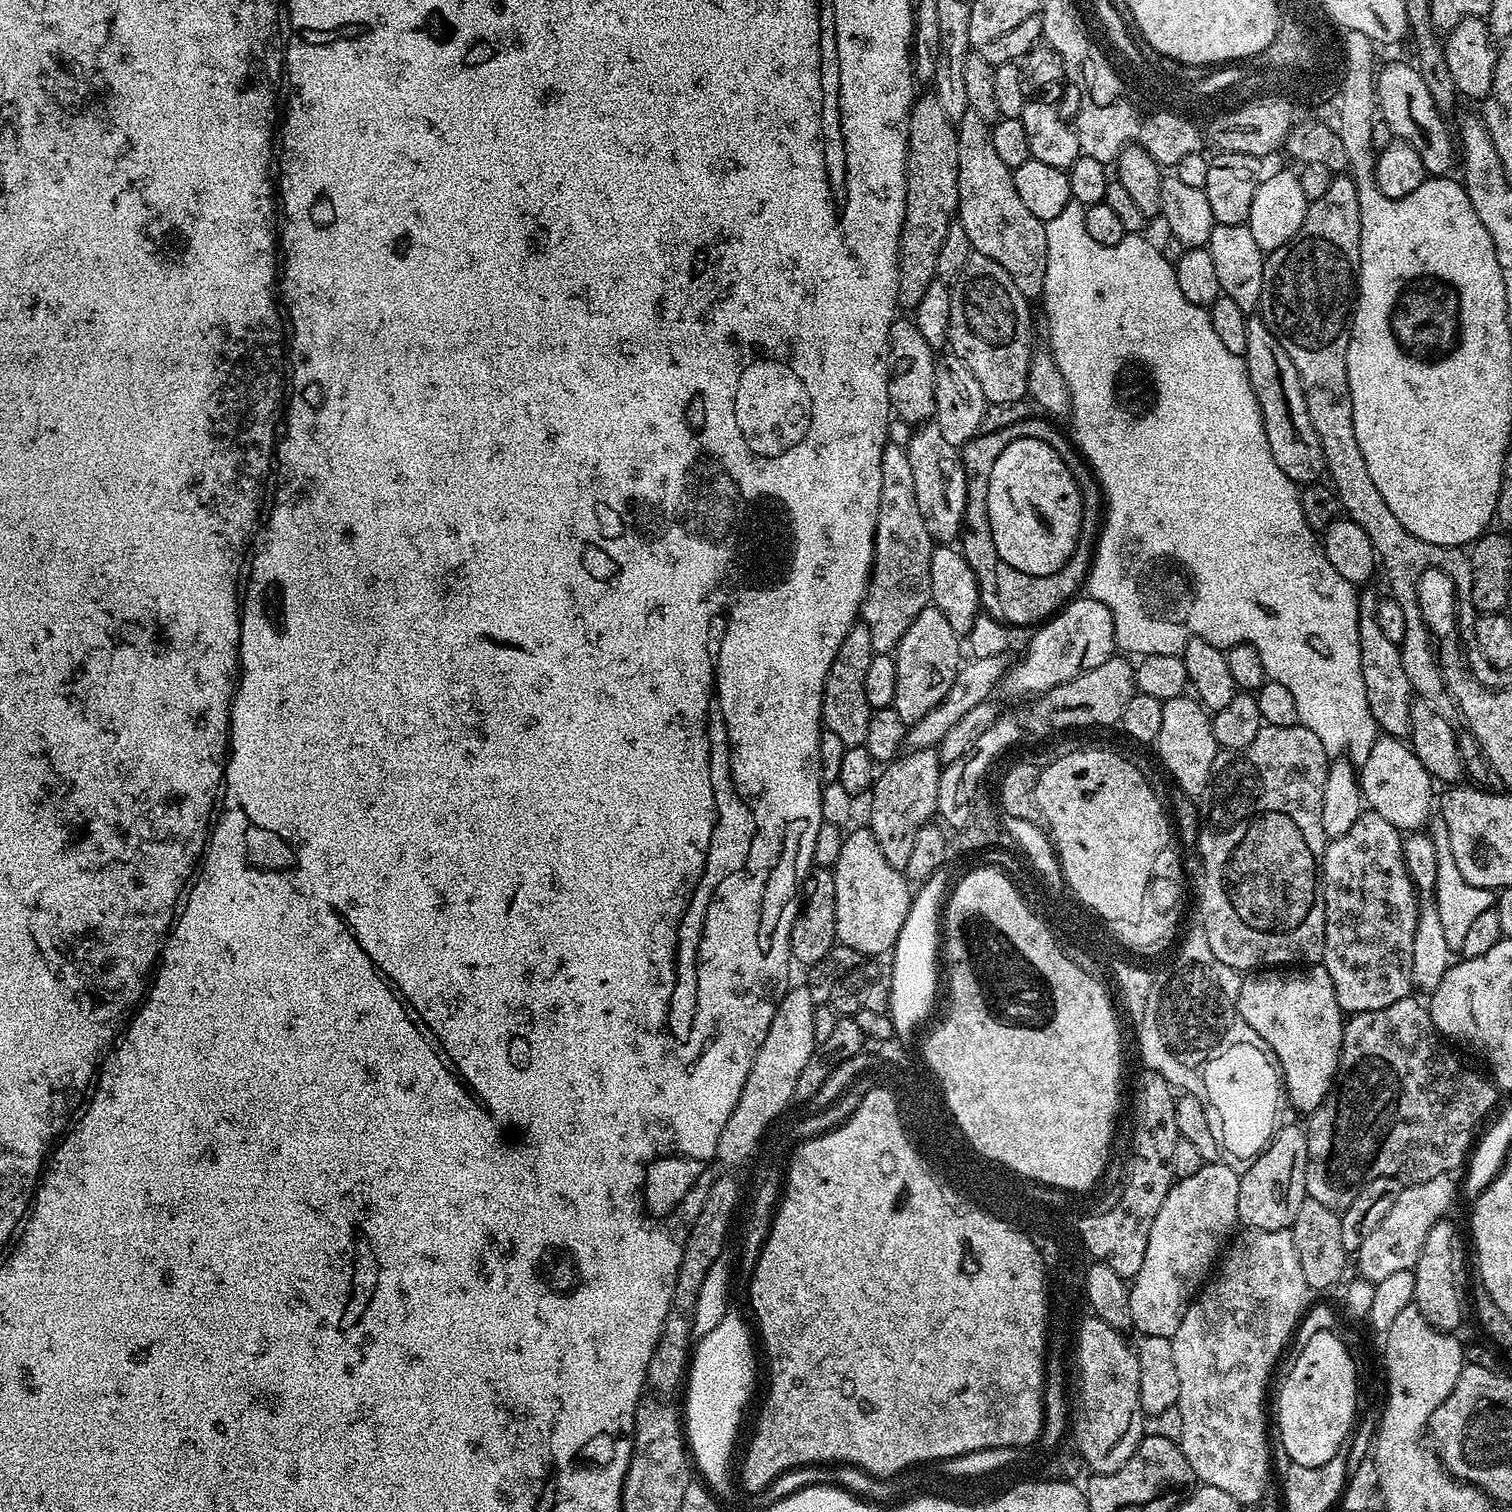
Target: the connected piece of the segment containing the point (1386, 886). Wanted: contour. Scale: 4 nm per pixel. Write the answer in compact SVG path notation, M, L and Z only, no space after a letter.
M1366 810L1361 812L1358 822L1346 830L1346 834L1331 837L1324 846L1324 858L1320 861L1320 882L1324 898L1324 968L1330 974L1330 982L1334 982L1334 994L1338 998L1340 1011L1345 1014L1382 1010L1386 1006L1394 1006L1402 998L1406 998L1413 991L1412 967L1414 966L1414 930L1418 926L1420 900L1414 882L1408 873L1406 858L1404 857L1404 836L1402 832L1386 822L1381 815L1374 813L1374 818L1366 826Z

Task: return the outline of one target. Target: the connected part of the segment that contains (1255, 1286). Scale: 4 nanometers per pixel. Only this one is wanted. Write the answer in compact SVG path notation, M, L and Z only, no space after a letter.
M1244 1228L1233 1235L1214 1275L1189 1304L1186 1314L1182 1314L1182 1322L1178 1322L1178 1330L1170 1338L1174 1346L1174 1362L1178 1369L1176 1407L1182 1410L1182 1438L1178 1441L1180 1449L1186 1454L1186 1462L1190 1462L1200 1484L1218 1486L1218 1490L1226 1490L1226 1494L1238 1498L1238 1502L1245 1506L1263 1501L1264 1491L1268 1488L1268 1475L1272 1472L1272 1452L1268 1449L1268 1420L1264 1417L1264 1391L1269 1391L1274 1369L1281 1357L1285 1355L1298 1325L1309 1307L1308 1295L1310 1295L1310 1289L1306 1278L1302 1278L1302 1262L1298 1262L1298 1250L1294 1250L1294 1238L1291 1231Z

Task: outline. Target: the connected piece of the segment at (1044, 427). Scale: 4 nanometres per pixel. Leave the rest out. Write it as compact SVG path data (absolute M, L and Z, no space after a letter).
M1047 419L1040 420L1018 420L1005 426L1005 428L996 428L993 432L989 430L981 431L974 438L970 438L970 442L966 442L960 449L960 461L966 470L966 490L969 488L987 488L990 490L990 475L994 468L994 461L1002 454L1003 450L1018 438L1038 438L1039 441L1046 442L1058 454L1062 462L1066 463L1067 469L1074 474L1076 484L1080 488L1080 497L1084 503L1084 518L1080 525L1080 536L1076 539L1076 549L1072 557L1066 562L1066 566L1062 566L1062 570L1058 570L1054 574L1046 577L1048 584L1056 584L1052 588L1052 600L1056 606L1063 605L1066 600L1064 596L1064 588L1060 584L1080 584L1083 585L1088 579L1088 569L1092 566L1092 557L1097 539L1102 527L1102 509L1105 507L1106 501L1104 493L1100 491L1100 484L1096 481L1096 476L1092 469L1089 468L1087 460L1080 455L1079 449L1070 439L1067 431L1059 432L1055 428L1055 423L1049 422Z

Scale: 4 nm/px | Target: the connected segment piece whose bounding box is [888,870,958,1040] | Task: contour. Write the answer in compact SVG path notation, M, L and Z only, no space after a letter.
M941 871L919 885L912 897L910 914L902 926L902 934L897 938L890 956L892 993L888 1011L899 1039L910 1039L936 1008L936 968L938 972L938 957L942 952L942 913L950 902L958 879L957 873L948 871Z

